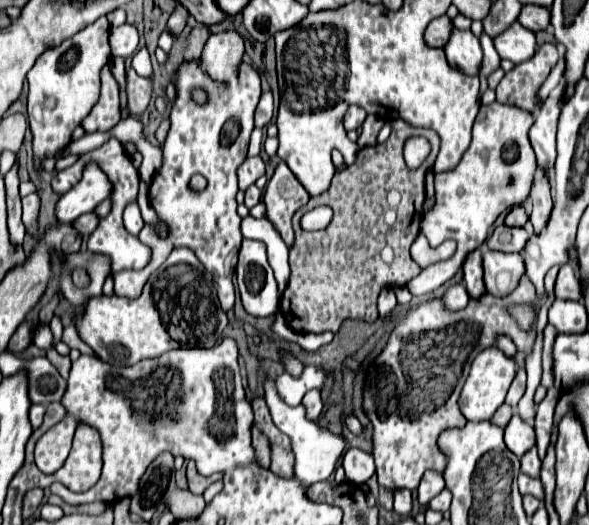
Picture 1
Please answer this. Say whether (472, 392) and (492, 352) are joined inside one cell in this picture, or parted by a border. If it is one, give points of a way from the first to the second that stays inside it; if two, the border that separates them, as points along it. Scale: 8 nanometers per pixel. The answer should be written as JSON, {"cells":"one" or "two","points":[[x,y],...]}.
{"cells":"one","points":[[471,391],[482,365]]}

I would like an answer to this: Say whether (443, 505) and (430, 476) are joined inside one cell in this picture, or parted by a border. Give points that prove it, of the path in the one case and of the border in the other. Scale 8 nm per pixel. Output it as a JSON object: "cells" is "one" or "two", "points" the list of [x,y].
{"cells":"two","points":[[428,506],[429,501],[431,501],[433,497],[440,495],[443,492],[443,489],[446,488]]}

